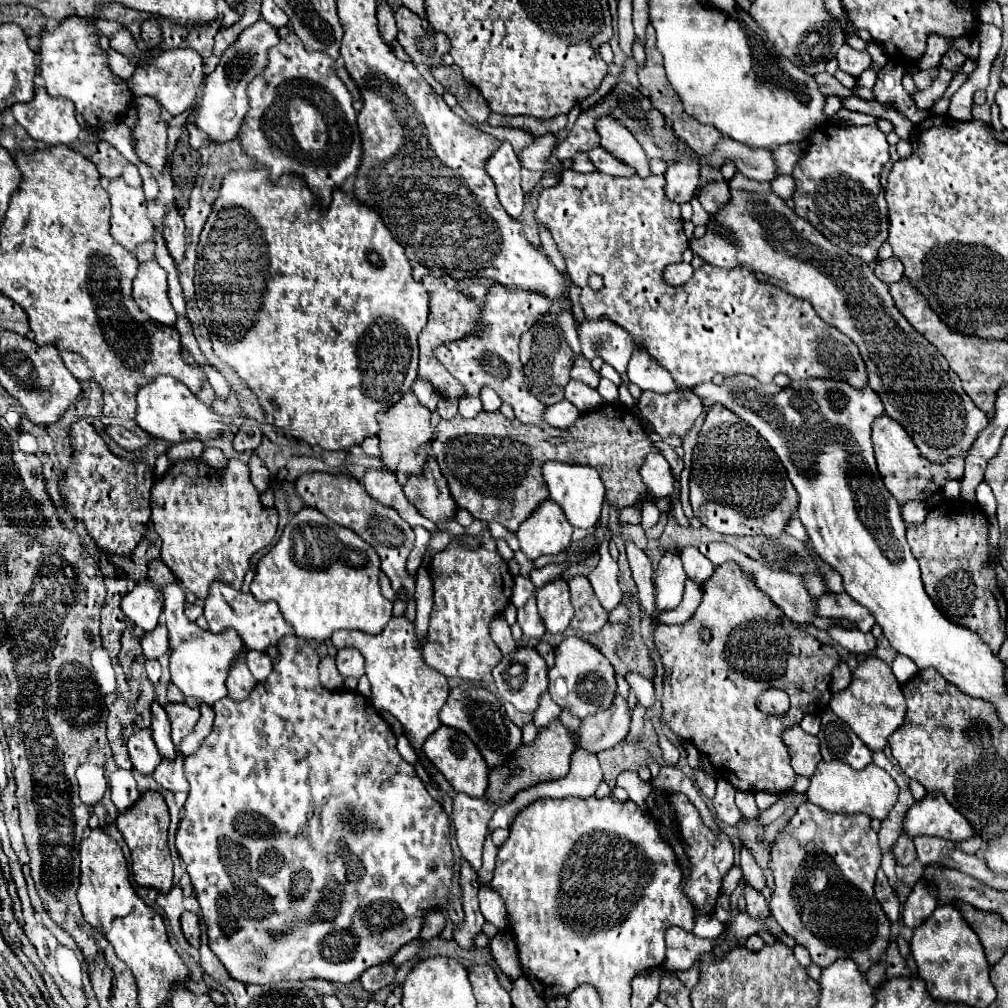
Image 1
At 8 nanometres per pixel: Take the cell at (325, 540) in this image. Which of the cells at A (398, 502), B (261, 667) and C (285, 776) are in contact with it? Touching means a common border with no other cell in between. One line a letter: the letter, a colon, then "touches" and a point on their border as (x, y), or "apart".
A: apart
B: apart
C: touches (302, 637)

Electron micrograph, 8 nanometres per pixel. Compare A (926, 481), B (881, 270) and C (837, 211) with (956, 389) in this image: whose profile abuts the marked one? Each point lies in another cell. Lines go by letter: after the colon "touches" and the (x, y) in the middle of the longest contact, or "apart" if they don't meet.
A: touches (915, 444)
B: touches (879, 278)
C: touches (829, 239)

